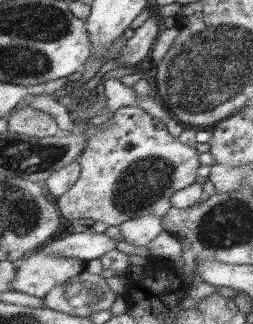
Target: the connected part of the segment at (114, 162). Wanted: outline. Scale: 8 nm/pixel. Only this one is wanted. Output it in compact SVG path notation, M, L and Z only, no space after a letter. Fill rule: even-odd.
M140 106L119 107L113 113L107 128L102 129L96 121L83 133L87 133L86 147L77 160L81 165L81 174L70 191L54 199L60 213L70 220L94 219L114 227L123 224L124 221L135 220L137 217L148 215L162 217L172 208L170 197L176 191L196 183L198 179L196 175L196 169L200 167L198 151L194 147L180 143L170 133L166 133L166 127L158 129L152 123L152 115Z

